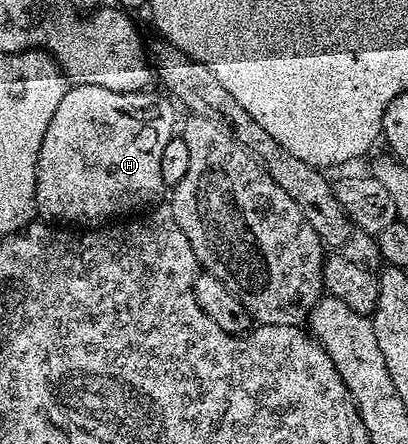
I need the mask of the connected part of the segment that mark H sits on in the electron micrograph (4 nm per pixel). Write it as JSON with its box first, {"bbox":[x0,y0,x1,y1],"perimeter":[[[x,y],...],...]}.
{"bbox":[36,85,176,228],"perimeter":[[[71,85],[67,89],[64,100],[60,100],[56,113],[52,116],[52,121],[48,123],[48,132],[44,132],[44,144],[40,144],[38,171],[36,172],[36,204],[38,205],[37,213],[43,219],[53,220],[58,224],[69,224],[74,228],[102,228],[111,220],[122,220],[127,216],[137,215],[163,201],[164,187],[160,176],[160,155],[164,153],[168,140],[175,137],[176,134],[176,122],[174,126],[176,106],[165,93],[153,94],[152,91],[153,89],[147,88],[136,92],[112,92],[108,88],[75,85]]]}

